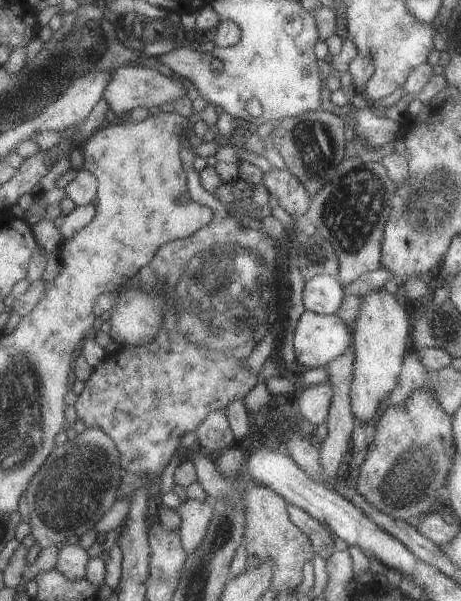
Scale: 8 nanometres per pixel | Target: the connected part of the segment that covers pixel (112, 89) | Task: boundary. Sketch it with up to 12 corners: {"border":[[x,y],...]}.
{"border":[[120,65],[102,99],[122,117],[186,95],[182,79]]}

